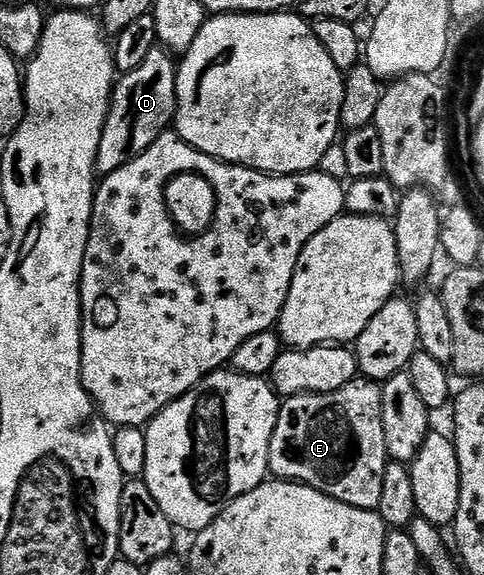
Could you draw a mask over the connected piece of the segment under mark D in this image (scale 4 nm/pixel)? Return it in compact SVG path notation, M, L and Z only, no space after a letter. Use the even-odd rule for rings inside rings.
M155 49L144 57L144 65L140 65L140 69L125 72L117 80L100 137L97 174L105 177L116 173L116 169L130 162L134 156L147 151L156 137L171 126L177 108L178 69L175 60L165 50Z

